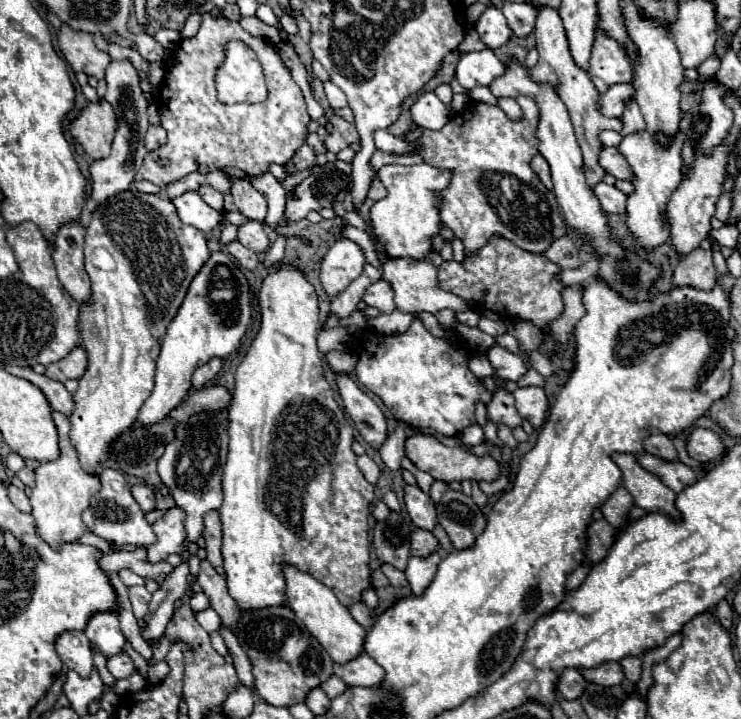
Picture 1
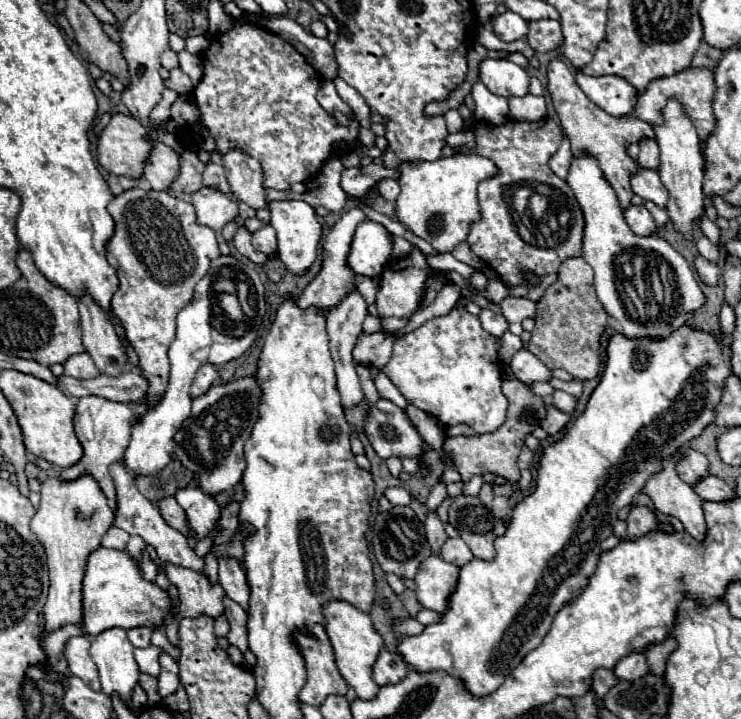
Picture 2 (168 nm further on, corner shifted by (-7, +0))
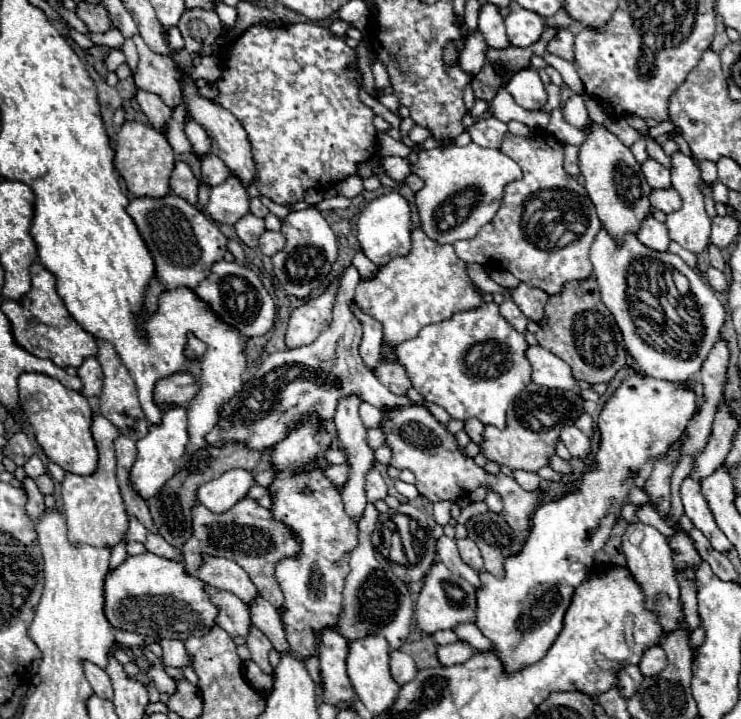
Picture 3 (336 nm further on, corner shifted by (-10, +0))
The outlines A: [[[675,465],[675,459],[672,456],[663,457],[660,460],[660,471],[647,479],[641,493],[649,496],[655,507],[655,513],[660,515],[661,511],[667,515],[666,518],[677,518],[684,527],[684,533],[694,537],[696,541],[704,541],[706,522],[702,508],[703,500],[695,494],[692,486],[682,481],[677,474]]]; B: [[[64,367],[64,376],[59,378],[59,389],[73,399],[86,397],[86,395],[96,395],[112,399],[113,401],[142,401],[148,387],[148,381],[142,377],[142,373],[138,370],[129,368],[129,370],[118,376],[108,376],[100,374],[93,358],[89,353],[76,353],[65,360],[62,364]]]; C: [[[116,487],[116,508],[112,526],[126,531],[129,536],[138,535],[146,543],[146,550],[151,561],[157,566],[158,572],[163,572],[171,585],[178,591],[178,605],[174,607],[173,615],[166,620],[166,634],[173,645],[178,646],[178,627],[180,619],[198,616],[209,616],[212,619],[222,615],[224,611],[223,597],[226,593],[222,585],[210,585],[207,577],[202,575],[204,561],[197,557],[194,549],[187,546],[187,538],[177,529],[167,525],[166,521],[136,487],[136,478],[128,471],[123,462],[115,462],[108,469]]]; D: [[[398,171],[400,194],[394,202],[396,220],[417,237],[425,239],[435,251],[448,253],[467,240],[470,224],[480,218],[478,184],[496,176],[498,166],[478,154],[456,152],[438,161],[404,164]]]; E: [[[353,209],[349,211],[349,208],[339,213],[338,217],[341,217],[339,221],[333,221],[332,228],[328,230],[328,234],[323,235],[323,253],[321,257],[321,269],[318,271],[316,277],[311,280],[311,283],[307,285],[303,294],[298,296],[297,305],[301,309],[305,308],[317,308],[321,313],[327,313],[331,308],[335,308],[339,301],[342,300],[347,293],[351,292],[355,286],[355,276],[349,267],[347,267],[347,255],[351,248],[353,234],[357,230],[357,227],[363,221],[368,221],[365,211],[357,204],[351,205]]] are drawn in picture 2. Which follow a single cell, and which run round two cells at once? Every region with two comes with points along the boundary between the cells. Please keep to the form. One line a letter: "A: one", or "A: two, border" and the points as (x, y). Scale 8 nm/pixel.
A: one
B: two, border (100, 374), (88, 379), (64, 376)
C: two, border (147, 547), (149, 545), (160, 558), (170, 563), (201, 572)
D: one
E: one

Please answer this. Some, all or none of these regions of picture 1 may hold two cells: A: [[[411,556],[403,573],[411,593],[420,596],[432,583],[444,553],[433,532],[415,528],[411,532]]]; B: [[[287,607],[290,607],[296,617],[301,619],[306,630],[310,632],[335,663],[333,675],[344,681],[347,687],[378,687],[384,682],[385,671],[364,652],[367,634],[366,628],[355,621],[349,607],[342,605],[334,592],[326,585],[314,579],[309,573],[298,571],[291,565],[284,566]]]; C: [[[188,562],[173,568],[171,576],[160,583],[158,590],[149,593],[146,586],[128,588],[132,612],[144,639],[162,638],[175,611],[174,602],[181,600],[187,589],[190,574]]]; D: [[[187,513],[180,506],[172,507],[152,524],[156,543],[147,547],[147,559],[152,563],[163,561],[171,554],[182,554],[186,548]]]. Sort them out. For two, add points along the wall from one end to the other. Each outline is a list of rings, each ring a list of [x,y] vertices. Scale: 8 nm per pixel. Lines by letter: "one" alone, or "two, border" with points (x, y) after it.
A: two, border (441, 552), (431, 552), (424, 557), (412, 557)
B: two, border (363, 652), (344, 664), (335, 664)
C: two, border (151, 594), (144, 617), (146, 624), (141, 628)
D: one

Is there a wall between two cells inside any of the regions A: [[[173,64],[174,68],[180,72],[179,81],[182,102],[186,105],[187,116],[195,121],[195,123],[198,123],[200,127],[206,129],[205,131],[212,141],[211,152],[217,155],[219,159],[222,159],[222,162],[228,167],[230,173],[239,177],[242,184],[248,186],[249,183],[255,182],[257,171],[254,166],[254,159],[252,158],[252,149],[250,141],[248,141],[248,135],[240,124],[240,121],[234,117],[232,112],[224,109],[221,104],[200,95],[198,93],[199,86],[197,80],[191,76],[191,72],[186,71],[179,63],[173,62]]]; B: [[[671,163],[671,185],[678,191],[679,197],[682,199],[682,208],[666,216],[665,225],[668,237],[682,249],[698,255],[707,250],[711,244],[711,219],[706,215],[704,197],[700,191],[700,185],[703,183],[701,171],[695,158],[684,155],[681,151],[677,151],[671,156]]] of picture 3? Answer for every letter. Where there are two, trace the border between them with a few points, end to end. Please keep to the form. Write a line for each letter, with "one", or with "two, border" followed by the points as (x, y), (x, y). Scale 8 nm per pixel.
A: one
B: one

